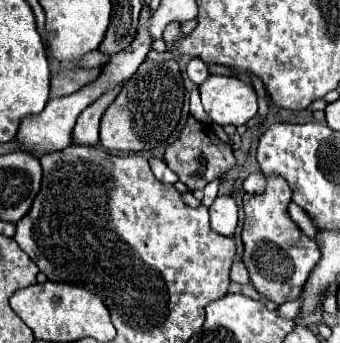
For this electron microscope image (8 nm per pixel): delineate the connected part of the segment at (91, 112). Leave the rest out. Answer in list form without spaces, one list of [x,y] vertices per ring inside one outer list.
[[[124,83],[114,85],[110,91],[106,91],[100,99],[96,99],[90,107],[86,107],[76,121],[74,133],[72,133],[72,141],[78,145],[96,145],[98,143],[98,127],[100,127],[100,119],[104,115],[104,111],[108,109],[108,105],[116,99],[116,95],[120,93]]]

